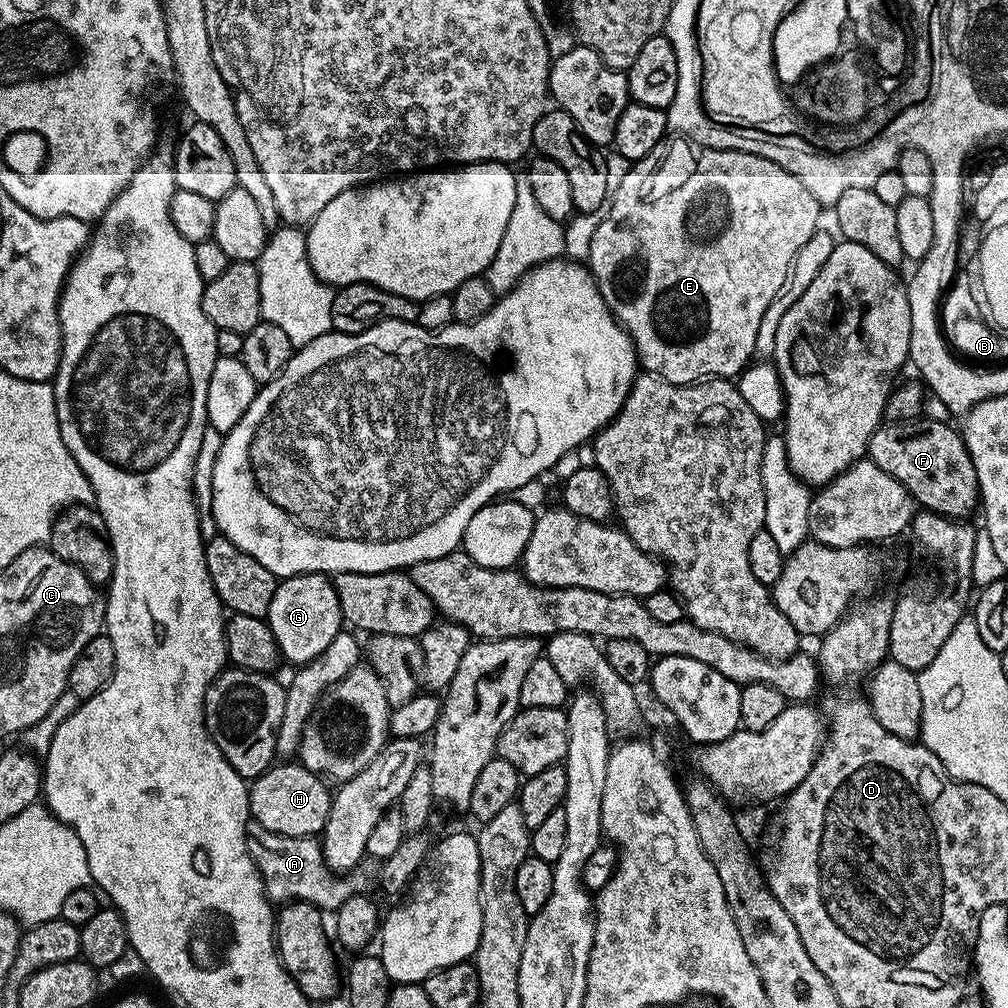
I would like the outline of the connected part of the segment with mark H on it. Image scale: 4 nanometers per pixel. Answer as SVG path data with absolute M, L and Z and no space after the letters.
M276 762L251 781L248 811L255 823L274 834L319 837L330 814L333 793L327 783L299 762Z

